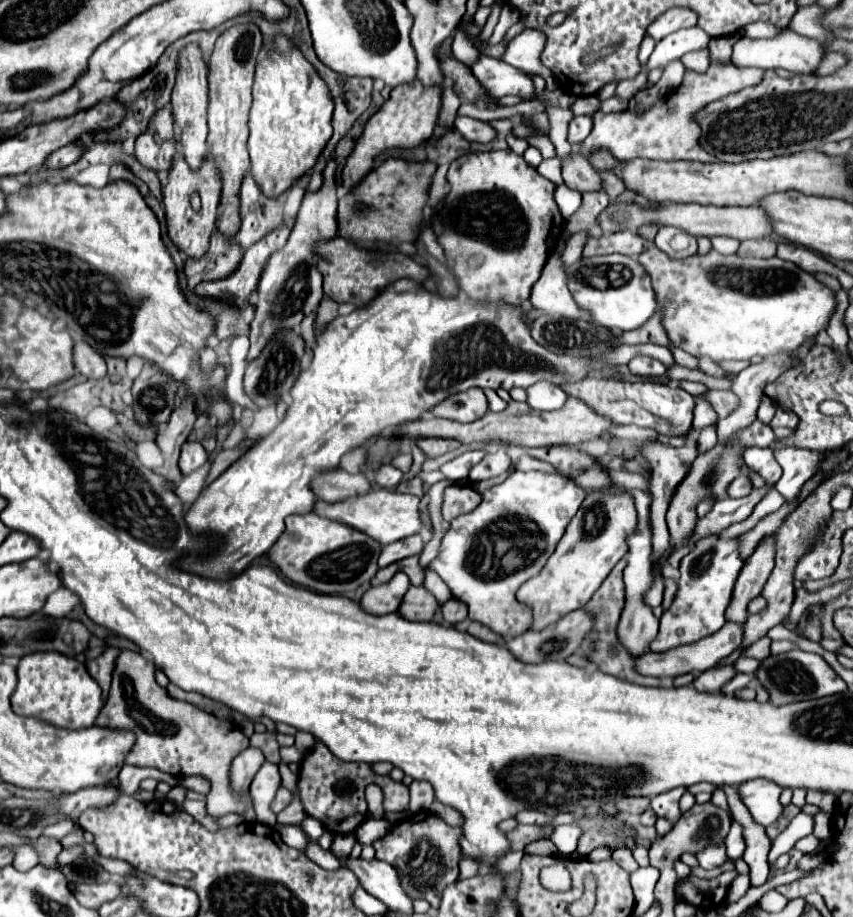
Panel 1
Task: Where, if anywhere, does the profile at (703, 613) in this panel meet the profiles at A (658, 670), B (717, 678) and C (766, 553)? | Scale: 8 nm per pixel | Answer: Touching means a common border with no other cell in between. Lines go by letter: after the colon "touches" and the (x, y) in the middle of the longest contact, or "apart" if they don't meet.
A: touches (688, 643)
B: apart
C: touches (732, 592)

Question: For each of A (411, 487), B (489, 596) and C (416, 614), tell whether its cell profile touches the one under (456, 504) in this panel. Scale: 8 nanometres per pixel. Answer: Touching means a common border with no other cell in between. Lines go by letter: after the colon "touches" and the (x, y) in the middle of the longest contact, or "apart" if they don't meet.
A: apart
B: touches (468, 511)
C: apart

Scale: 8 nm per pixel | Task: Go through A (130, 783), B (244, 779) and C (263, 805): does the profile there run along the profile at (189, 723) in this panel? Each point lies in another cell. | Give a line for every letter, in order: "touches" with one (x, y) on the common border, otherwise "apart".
A: touches (133, 765)
B: touches (230, 776)
C: touches (252, 799)

